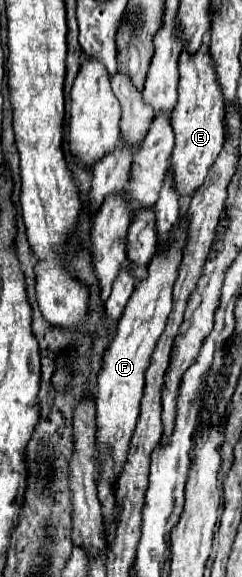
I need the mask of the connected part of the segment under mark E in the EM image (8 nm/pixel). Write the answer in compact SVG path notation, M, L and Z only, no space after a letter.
M203 44L197 54L181 54L179 58L179 102L171 114L175 148L171 154L173 186L179 196L191 196L207 178L209 168L223 148L223 96L217 84L209 46Z

